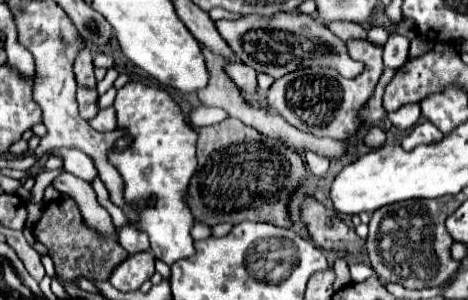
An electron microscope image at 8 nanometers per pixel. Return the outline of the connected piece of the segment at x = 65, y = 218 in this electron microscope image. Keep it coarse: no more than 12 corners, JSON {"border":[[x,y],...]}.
{"border":[[74,199],[44,207],[34,235],[56,275],[106,281],[128,253]]}

